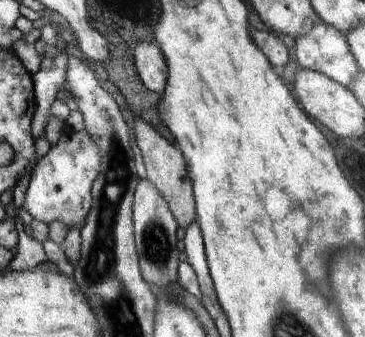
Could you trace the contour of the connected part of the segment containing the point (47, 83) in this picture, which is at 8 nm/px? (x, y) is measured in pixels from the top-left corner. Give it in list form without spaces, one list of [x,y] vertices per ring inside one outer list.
[[[60,44],[61,51],[53,58],[53,65],[45,71],[35,72],[33,83],[35,83],[35,93],[37,93],[37,111],[33,117],[33,127],[31,133],[33,137],[43,137],[45,128],[49,120],[51,105],[57,97],[59,87],[65,84],[67,75],[67,48]]]

